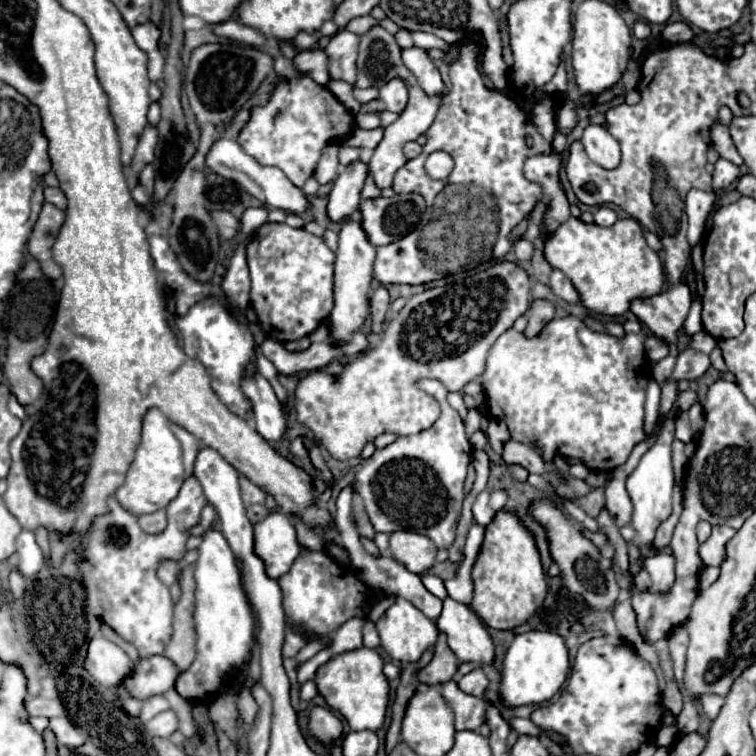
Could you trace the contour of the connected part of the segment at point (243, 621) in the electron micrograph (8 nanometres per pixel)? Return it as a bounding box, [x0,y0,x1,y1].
[176,528,254,700]

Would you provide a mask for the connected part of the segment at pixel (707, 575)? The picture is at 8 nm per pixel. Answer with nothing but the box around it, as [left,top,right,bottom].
[700,568,720,590]

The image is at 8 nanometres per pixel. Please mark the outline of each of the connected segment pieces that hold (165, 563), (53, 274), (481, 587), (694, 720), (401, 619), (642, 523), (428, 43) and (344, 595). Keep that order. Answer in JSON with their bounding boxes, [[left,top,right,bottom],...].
[[158,560,178,586],[28,204,64,280],[470,510,548,630],[678,690,698,734],[376,598,438,662],[626,418,674,558],[410,32,448,50],[278,548,374,636]]

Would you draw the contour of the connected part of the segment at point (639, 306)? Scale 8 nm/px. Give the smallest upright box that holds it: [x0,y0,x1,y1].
[632,282,692,346]

